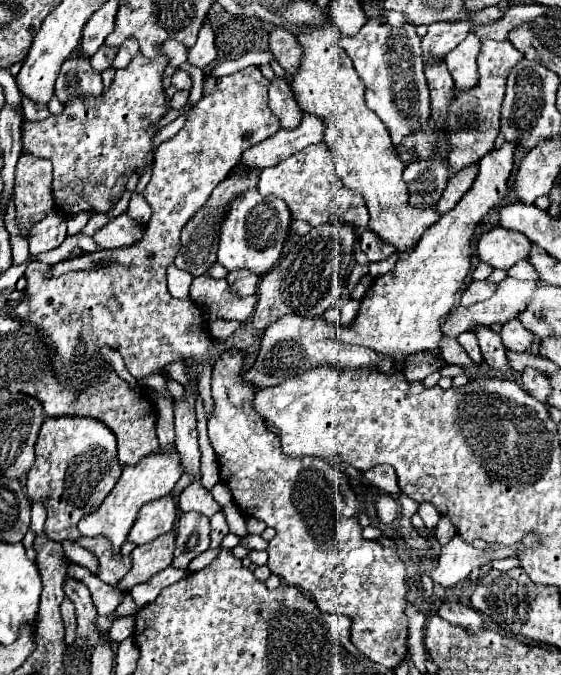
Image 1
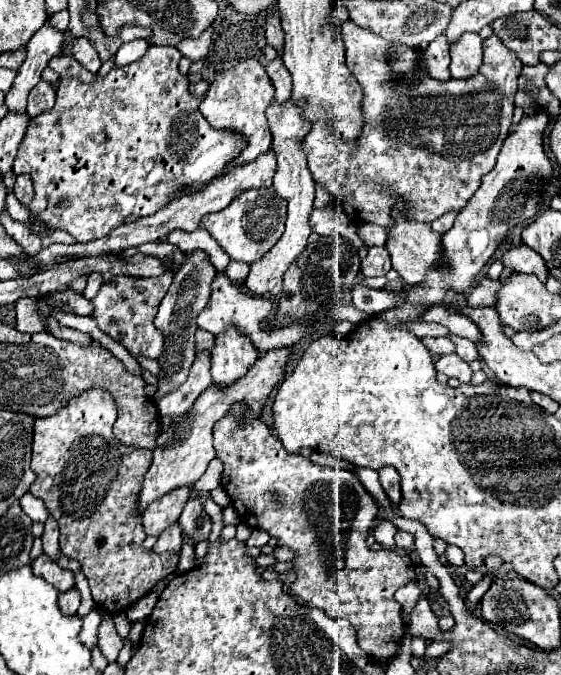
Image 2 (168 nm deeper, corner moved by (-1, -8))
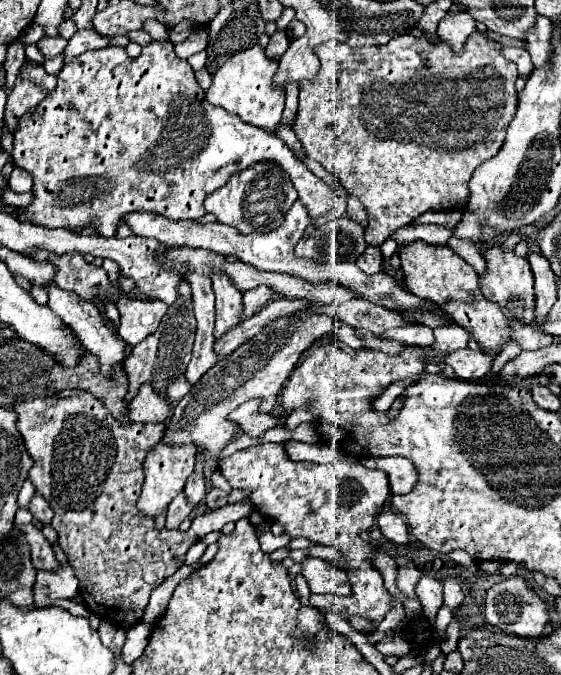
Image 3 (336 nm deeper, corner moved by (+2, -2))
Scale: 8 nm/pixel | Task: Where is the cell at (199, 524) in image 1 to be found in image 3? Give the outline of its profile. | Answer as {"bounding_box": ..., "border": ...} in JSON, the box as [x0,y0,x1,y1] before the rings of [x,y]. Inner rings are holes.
{"bounding_box":[184,452,206,508],"border":[[[198,452],[196,470],[184,486],[184,496],[188,496],[188,504],[192,504],[194,508],[198,508],[200,502],[204,500],[204,496],[206,496],[206,482],[204,482],[204,476],[202,476],[202,460],[204,460],[204,456]]]}

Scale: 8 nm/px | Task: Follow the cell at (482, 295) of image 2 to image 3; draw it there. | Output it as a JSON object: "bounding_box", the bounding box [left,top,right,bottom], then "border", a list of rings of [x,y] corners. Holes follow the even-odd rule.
{"bounding_box":[448,236,486,276],"border":[[[452,236],[452,238],[448,240],[448,246],[450,246],[456,254],[460,254],[460,256],[476,270],[478,276],[482,276],[482,274],[486,272],[486,260],[480,256],[476,244],[472,244],[472,242],[468,242],[468,240],[456,240],[456,238]]]}

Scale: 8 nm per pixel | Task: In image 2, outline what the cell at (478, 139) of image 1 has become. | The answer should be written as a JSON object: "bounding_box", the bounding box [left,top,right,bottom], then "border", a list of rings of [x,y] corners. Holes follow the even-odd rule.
{"bounding_box":[307,20,521,228],"border":[[[347,20],[341,28],[341,38],[345,44],[347,66],[351,74],[363,88],[363,130],[355,144],[341,142],[335,138],[331,122],[315,122],[311,134],[307,134],[307,160],[309,170],[317,182],[327,186],[331,194],[339,196],[345,204],[345,212],[353,224],[377,224],[383,228],[393,226],[391,210],[397,200],[407,202],[407,218],[415,222],[431,224],[435,218],[449,210],[461,210],[473,192],[479,188],[481,178],[495,166],[497,154],[501,150],[503,140],[509,134],[513,122],[515,108],[515,90],[517,78],[521,74],[521,60],[507,50],[499,38],[489,36],[483,40],[483,64],[479,72],[465,80],[447,80],[439,82],[429,78],[427,64],[423,60],[423,52],[417,48],[417,72],[419,82],[411,84],[409,90],[399,90],[399,76],[389,66],[385,54],[389,50],[387,42],[371,34],[371,30],[359,30],[351,20]]]}

